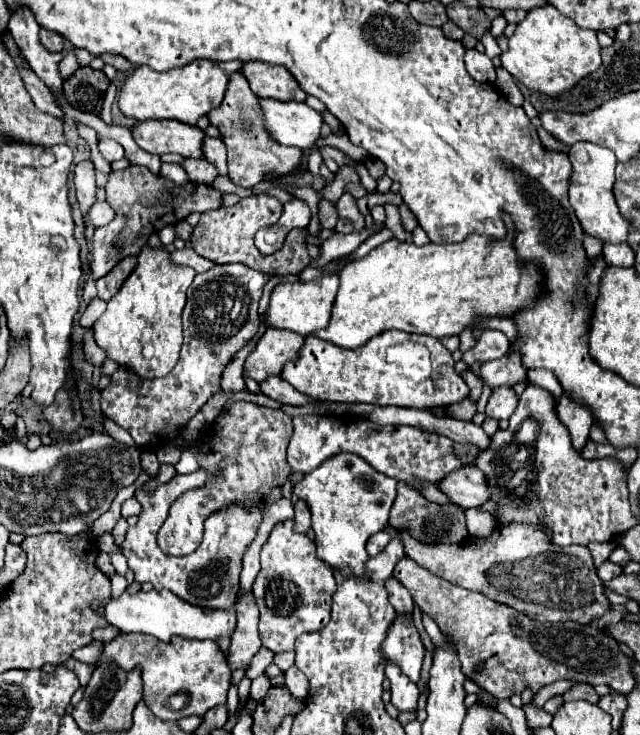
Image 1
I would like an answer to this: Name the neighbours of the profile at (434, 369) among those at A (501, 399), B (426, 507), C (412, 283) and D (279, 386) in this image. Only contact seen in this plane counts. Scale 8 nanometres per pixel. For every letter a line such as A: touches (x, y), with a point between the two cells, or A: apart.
A: apart
B: apart
C: touches (374, 336)
D: touches (296, 388)

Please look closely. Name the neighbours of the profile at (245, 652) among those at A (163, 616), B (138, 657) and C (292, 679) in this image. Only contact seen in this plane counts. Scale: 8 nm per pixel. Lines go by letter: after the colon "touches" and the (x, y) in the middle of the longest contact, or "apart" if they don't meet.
A: touches (236, 620)
B: touches (228, 664)
C: apart

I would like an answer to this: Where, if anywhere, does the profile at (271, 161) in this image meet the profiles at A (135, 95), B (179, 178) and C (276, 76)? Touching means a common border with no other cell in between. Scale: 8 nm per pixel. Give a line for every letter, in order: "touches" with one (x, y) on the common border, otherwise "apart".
A: touches (223, 96)
B: apart
C: touches (249, 85)

